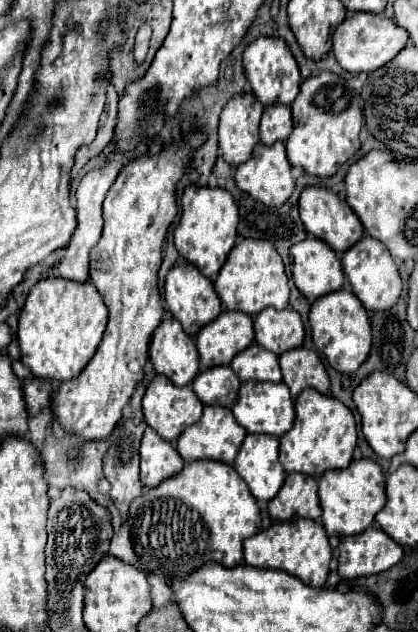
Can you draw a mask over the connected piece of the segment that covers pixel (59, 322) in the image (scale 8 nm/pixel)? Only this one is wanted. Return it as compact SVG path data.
M61 277L41 279L29 291L19 313L17 341L21 349L21 363L39 379L75 379L95 355L105 325L107 309L91 283L77 283Z

